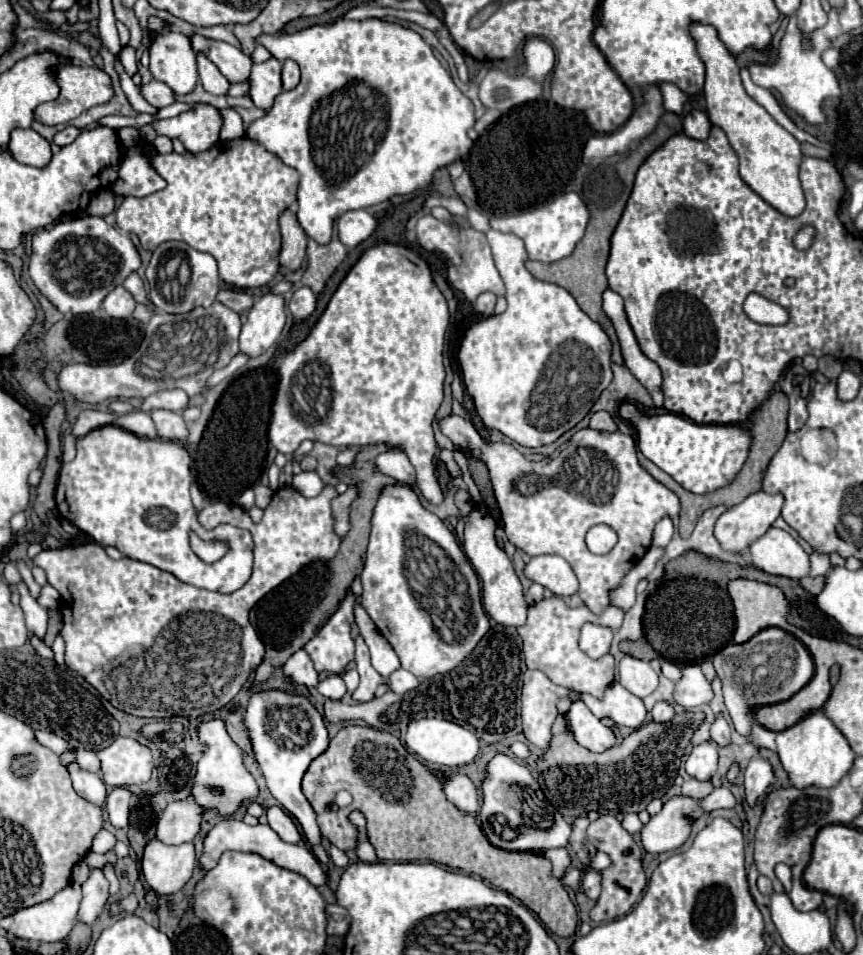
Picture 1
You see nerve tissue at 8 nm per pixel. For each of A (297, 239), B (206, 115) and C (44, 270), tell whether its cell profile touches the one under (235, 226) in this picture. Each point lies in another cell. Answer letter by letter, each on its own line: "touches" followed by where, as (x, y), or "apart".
A: touches (281, 236)
B: touches (204, 150)
C: touches (124, 231)

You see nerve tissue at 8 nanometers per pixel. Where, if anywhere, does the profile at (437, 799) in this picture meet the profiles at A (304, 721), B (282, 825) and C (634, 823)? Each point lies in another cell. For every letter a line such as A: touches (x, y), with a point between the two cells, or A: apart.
A: touches (307, 798)
B: apart
C: apart

